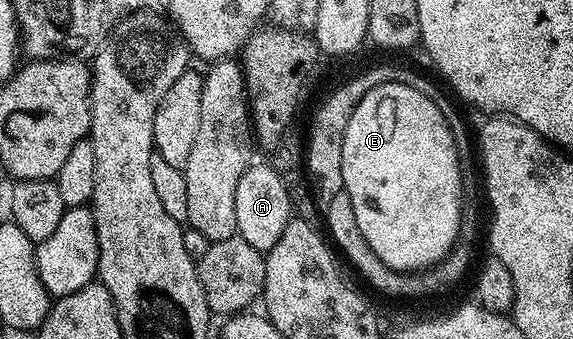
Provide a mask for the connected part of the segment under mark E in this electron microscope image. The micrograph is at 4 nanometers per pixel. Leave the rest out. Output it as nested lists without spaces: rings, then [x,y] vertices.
[[[397,80],[383,82],[375,85],[374,88],[369,88],[367,94],[363,94],[363,98],[359,98],[351,118],[347,118],[345,121],[347,128],[340,130],[343,134],[343,188],[344,192],[350,196],[351,207],[355,210],[355,222],[359,222],[359,231],[363,234],[363,238],[367,238],[367,246],[371,246],[371,250],[375,250],[375,254],[379,254],[379,258],[383,258],[383,262],[387,262],[387,266],[391,266],[391,270],[424,272],[425,269],[441,263],[449,255],[453,243],[461,234],[463,213],[461,213],[461,160],[457,157],[460,156],[459,150],[455,146],[455,138],[447,126],[447,118],[443,118],[439,106],[435,106],[435,102],[431,102],[431,98],[427,98],[427,94],[419,94],[419,90],[415,90],[415,86],[403,86]]]

